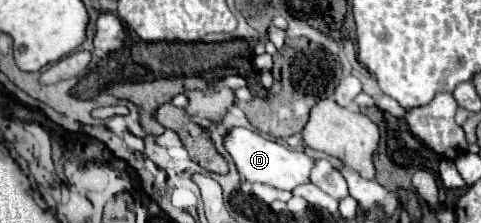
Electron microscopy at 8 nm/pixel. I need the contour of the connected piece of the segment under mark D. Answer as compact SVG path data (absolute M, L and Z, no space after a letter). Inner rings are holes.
M232 127L230 131L224 133L222 143L224 143L224 149L230 153L230 157L234 159L234 165L240 177L246 181L256 181L256 183L264 183L270 187L286 189L286 191L292 191L296 185L308 181L312 159L306 153L288 149L286 145L278 141L262 137L258 131L250 131L244 127Z

